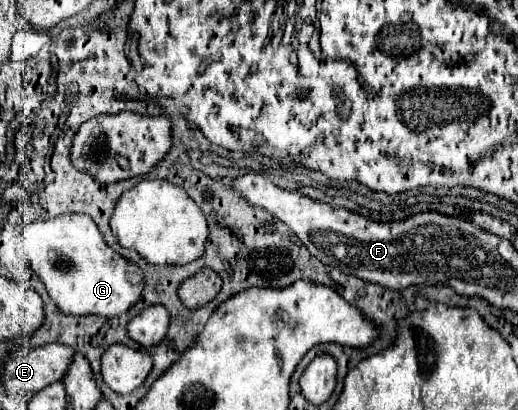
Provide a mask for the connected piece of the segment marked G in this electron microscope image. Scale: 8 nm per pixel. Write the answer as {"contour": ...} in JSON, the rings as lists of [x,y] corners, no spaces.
{"contour":[[[72,213],[30,223],[22,231],[20,247],[24,259],[62,313],[116,317],[140,299],[144,287],[142,271],[104,243],[96,223],[88,215]]]}

